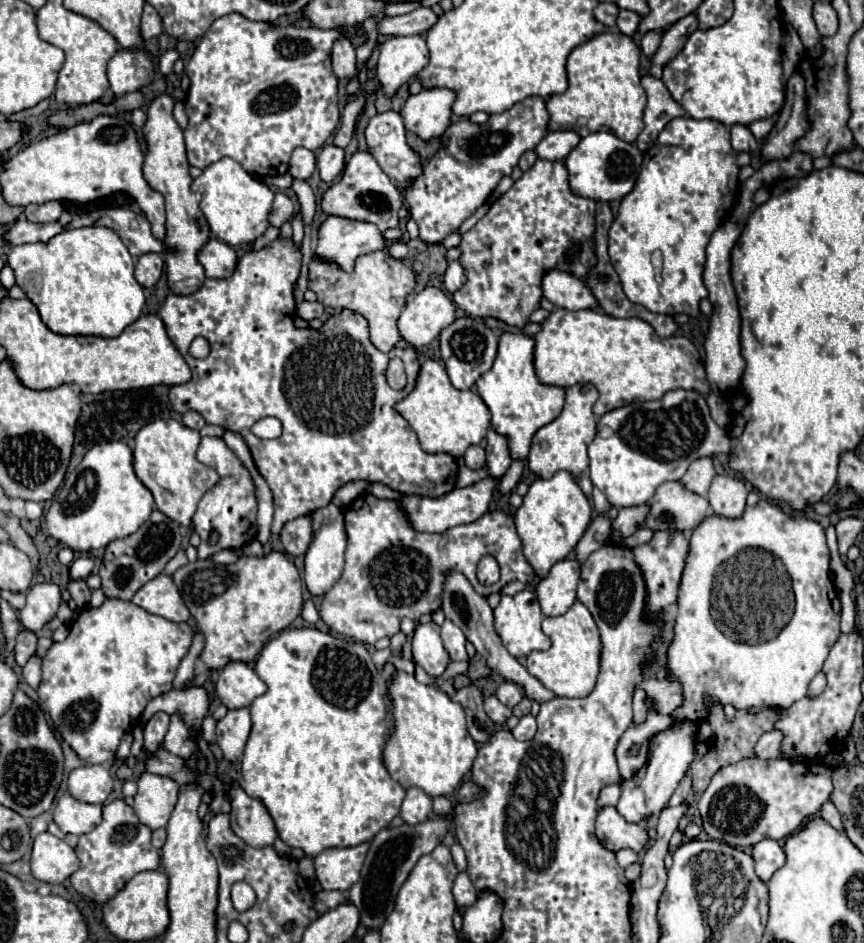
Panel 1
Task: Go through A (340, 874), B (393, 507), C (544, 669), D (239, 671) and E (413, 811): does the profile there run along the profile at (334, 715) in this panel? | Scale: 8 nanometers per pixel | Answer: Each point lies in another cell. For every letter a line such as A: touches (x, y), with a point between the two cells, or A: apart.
A: touches (342, 847)
B: touches (350, 639)
C: apart
D: touches (263, 682)
E: touches (401, 802)

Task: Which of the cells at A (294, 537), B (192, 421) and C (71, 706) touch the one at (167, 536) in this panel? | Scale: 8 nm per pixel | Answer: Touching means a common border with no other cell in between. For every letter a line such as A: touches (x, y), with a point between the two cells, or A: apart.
A: apart
B: apart
C: touches (119, 598)

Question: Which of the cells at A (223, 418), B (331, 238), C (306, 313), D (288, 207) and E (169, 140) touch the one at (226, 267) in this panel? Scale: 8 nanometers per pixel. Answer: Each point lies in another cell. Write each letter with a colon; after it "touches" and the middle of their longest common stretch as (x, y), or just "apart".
A: touches (228, 276)
B: apart
C: apart
D: apart
E: touches (199, 259)

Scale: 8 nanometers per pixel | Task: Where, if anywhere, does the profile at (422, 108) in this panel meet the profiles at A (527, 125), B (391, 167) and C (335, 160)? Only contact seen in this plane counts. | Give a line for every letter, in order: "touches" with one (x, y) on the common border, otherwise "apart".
A: touches (446, 128)
B: touches (403, 121)
C: apart

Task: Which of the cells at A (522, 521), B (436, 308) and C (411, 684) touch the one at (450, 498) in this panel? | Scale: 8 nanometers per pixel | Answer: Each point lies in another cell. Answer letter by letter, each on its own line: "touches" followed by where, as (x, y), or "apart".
A: apart
B: apart
C: apart

